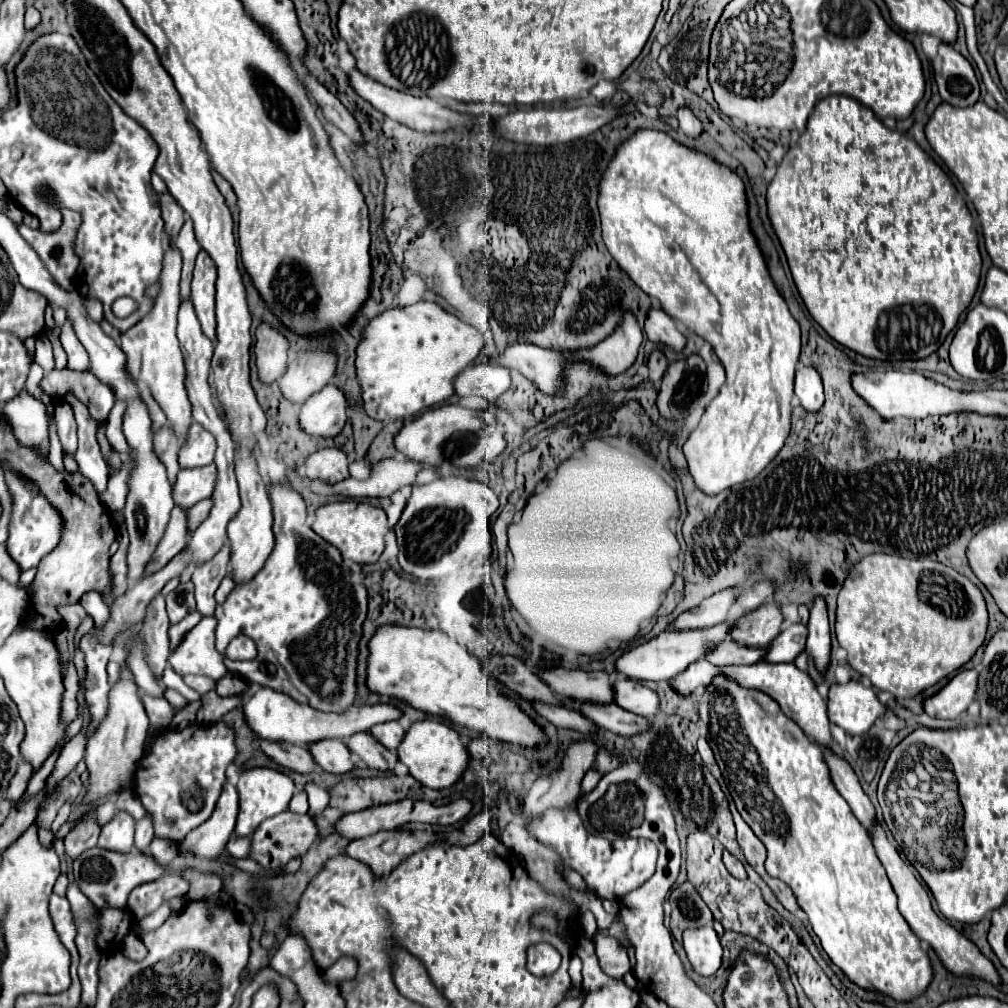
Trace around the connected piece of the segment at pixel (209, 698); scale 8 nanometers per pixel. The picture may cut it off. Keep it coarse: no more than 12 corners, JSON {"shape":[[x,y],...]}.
{"shape":[[216,691],[202,697],[198,723],[218,723],[246,699],[244,693],[220,697]]}

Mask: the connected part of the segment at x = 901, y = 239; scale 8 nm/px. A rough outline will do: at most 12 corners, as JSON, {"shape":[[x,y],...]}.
{"shape":[[846,95],[768,185],[812,319],[936,353],[978,289],[946,171]]}

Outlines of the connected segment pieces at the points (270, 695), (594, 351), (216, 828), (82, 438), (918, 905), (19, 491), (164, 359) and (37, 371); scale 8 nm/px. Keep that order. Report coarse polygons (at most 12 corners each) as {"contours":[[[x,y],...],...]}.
{"contours":[[[262,687],[242,707],[262,739],[310,745],[398,721],[388,703],[314,711]],[[626,311],[582,357],[618,375],[634,363],[642,329]],[[226,781],[214,813],[182,847],[216,859],[234,831],[238,791]],[[72,391],[62,397],[78,423],[80,473],[98,493],[106,489],[108,467],[96,441],[98,421]],[[874,819],[870,833],[910,929],[950,971],[994,975],[978,947],[940,919],[910,863]],[[6,471],[14,497],[8,553],[22,571],[60,539],[62,519],[30,481]],[[166,241],[160,293],[122,333],[130,373],[180,441],[192,421],[176,337],[182,257]],[[34,362],[25,389],[46,405],[54,418],[53,399],[39,387],[43,369]]]}

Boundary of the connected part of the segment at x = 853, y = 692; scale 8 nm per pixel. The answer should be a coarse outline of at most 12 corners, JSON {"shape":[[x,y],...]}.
{"shape":[[860,681],[828,691],[828,719],[850,735],[884,715],[876,691]]}

